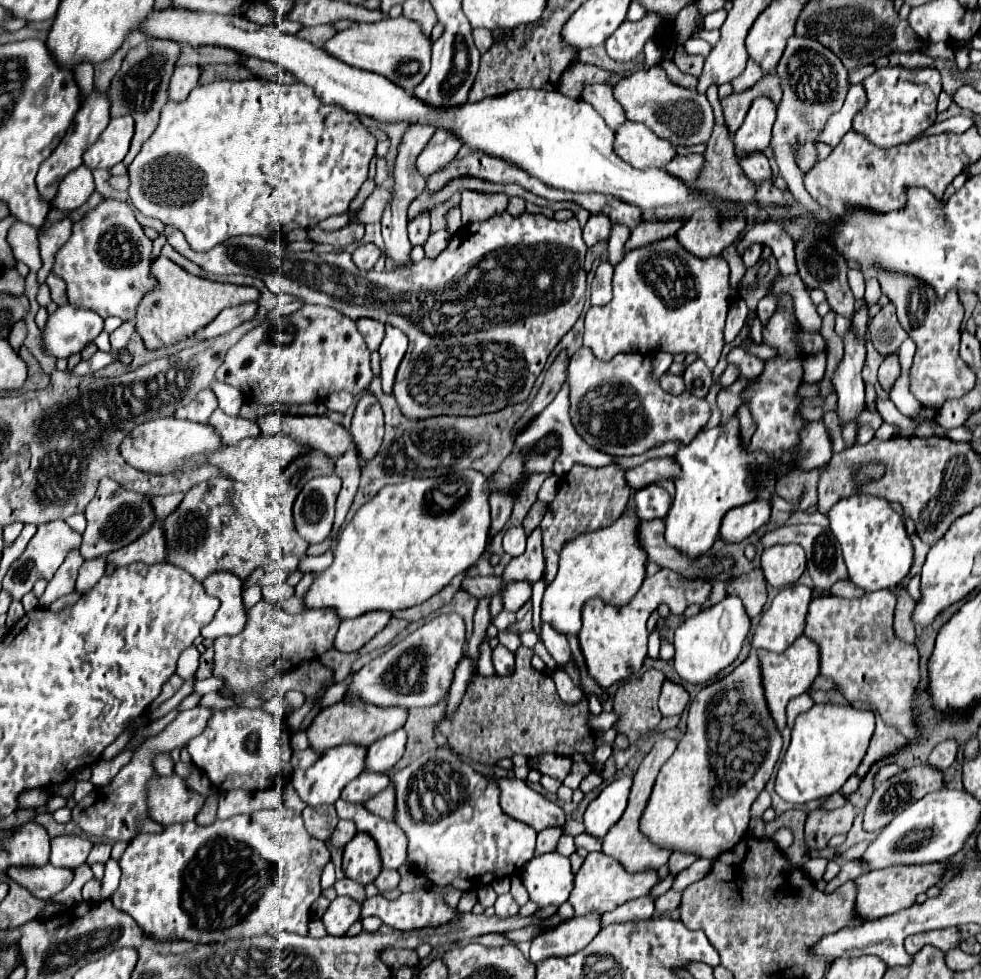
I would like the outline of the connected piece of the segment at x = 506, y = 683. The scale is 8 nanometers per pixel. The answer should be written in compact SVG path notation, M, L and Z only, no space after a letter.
M519 647L519 653L515 653L515 671L511 675L473 675L455 713L451 717L441 717L435 725L435 731L447 737L455 753L485 765L495 765L499 759L513 757L515 753L527 757L539 753L563 757L583 753L587 761L593 759L593 731L587 725L587 703L565 705L555 693L553 679L537 671L531 665L531 657L531 649Z

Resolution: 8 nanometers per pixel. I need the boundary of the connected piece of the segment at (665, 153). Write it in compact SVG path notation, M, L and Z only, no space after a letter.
M633 121L617 129L615 151L637 169L665 167L677 155L671 141L657 137L649 127Z

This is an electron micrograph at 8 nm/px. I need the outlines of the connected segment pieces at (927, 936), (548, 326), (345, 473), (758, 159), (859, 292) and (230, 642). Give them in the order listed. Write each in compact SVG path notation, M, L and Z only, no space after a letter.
M947 927L947 929L937 929L937 931L927 931L927 933L917 933L911 935L911 941L905 941L907 953L917 953L923 945L935 945L941 951L953 951L961 945L961 929L959 927Z
M497 213L497 217L489 217L489 221L475 221L467 227L455 233L449 239L449 245L433 259L425 257L419 263L413 263L409 269L393 269L389 273L377 273L377 271L363 271L357 269L357 265L351 259L351 253L347 251L339 251L339 253L313 253L313 251L291 251L291 249L279 249L279 247L271 247L271 243L263 237L253 237L253 235L241 235L241 237L231 237L229 241L223 241L221 245L205 251L205 253L197 253L193 249L189 249L189 243L185 241L183 233L179 233L175 227L165 227L165 237L167 243L179 251L183 257L187 257L189 261L197 263L201 269L205 269L207 273L215 273L215 275L229 275L229 273L241 273L241 275L251 275L251 277L259 277L265 281L265 285L273 291L273 293L291 293L301 297L305 303L315 303L315 305L325 305L325 307L333 307L345 315L349 315L351 319L359 319L359 317L373 317L373 319L383 319L395 327L399 327L407 337L409 337L409 349L397 369L397 377L395 377L395 387L393 387L393 395L401 407L401 411L407 417L435 417L435 415L483 415L483 413L493 413L499 411L503 407L509 405L517 405L523 403L529 393L531 387L535 383L535 379L539 377L539 373L545 367L545 361L551 353L551 349L559 343L559 339L575 325L575 321L579 319L581 311L583 311L583 303L585 303L585 289L587 289L587 275L585 275L585 251L587 245L581 237L581 227L577 223L577 219L569 219L569 221L557 221L557 219L549 219L541 213L521 213L521 215L511 215L511 213Z
M351 445L351 449L345 455L335 459L335 473L343 479L343 487L341 487L341 493L337 497L337 515L335 515L335 527L339 529L345 521L345 515L351 507L351 501L353 501L357 485L359 485L361 457L357 455L355 445Z
M751 153L741 159L741 169L751 181L759 183L773 183L773 171L769 165L769 159L763 153Z
M856 269L848 271L848 283L856 299L862 299L865 293L865 280L862 272Z
M259 601L249 609L249 621L239 635L215 639L213 677L223 679L219 693L229 695L235 703L245 707L261 707L265 699L259 691L275 673L285 671L283 663L287 661L287 667L295 667L305 659L317 659L333 649L339 623L333 609L313 609L303 615L291 615L273 603Z

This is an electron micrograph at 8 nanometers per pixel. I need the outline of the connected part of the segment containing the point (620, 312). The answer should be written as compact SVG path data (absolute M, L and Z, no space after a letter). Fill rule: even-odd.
M675 237L665 241L633 249L625 255L621 263L615 265L613 275L613 299L603 305L591 305L585 315L585 337L583 345L589 347L599 361L611 361L617 353L695 353L699 359L713 369L721 357L723 341L723 325L727 317L727 309L731 303L729 291L729 265L717 255L709 259L697 259L681 249ZM653 253L673 253L673 257L681 257L685 265L689 265L689 277L693 277L693 297L689 301L681 301L681 305L665 305L649 285L645 285L645 277L641 277L641 261L645 257L653 257Z

